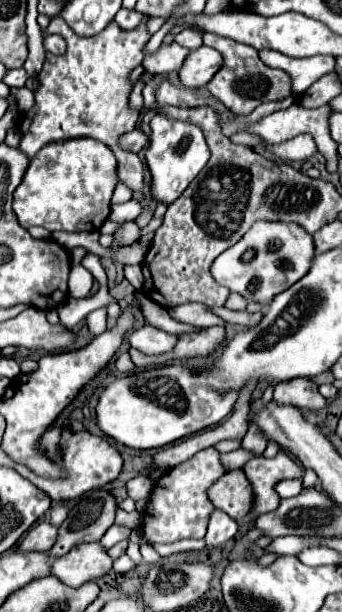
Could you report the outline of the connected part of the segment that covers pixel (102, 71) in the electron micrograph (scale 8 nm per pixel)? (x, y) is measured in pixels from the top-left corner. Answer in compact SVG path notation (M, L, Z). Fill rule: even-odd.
M59 16L51 18L47 26L47 34L53 34L55 30L63 30L63 38L67 42L67 54L55 56L51 52L45 52L45 62L41 72L37 74L39 90L35 92L35 108L27 114L21 114L19 118L19 130L21 130L21 144L19 150L27 154L27 158L33 158L43 146L53 142L63 142L79 136L95 138L103 144L107 144L113 154L117 156L117 172L121 182L125 182L135 192L145 190L145 164L143 160L129 150L123 150L119 146L119 136L129 132L131 126L135 126L139 114L133 114L129 108L129 92L131 86L127 82L129 72L143 62L141 48L149 40L149 34L145 30L147 16L143 22L129 32L123 32L115 22L109 22L105 30L101 30L95 36L83 38L77 36L67 22L63 22Z

